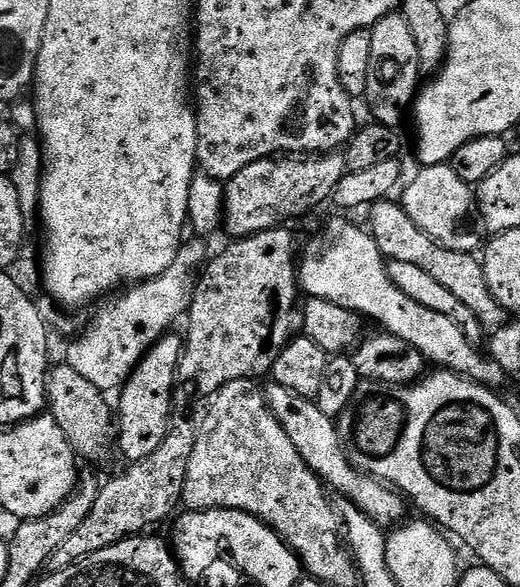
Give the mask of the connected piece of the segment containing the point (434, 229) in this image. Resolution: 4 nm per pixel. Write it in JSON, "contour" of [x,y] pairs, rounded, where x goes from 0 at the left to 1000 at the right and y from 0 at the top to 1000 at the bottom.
{"contour":[[[863,278],[819,281],[804,290],[794,310],[777,317],[779,330],[767,336],[767,346],[779,354],[790,380],[798,380],[798,387],[813,394],[813,400],[827,404],[860,428],[915,433],[927,422],[929,411],[917,405],[913,392],[902,390],[902,361],[912,361],[913,356],[912,317],[892,310]]]}

